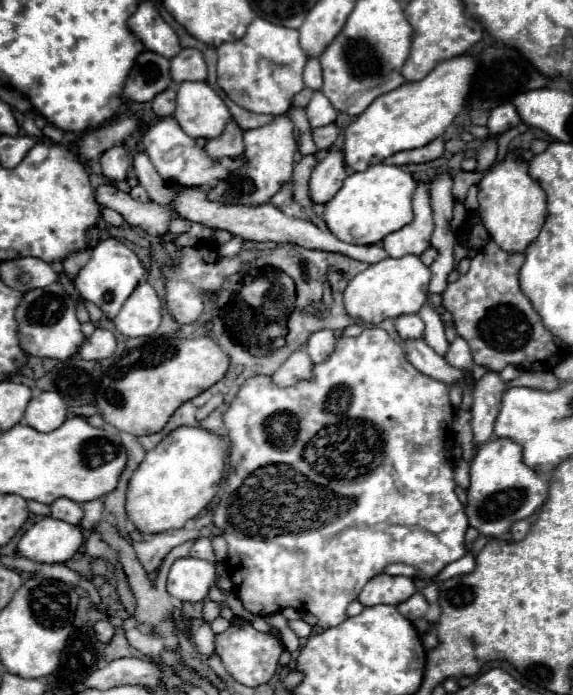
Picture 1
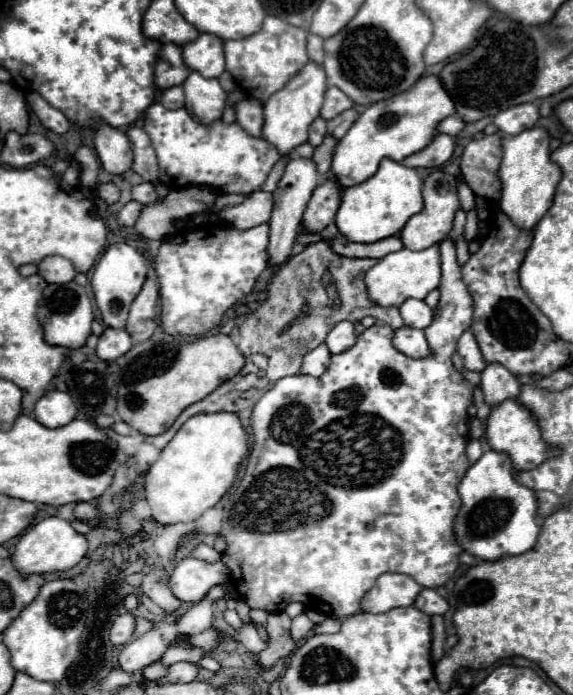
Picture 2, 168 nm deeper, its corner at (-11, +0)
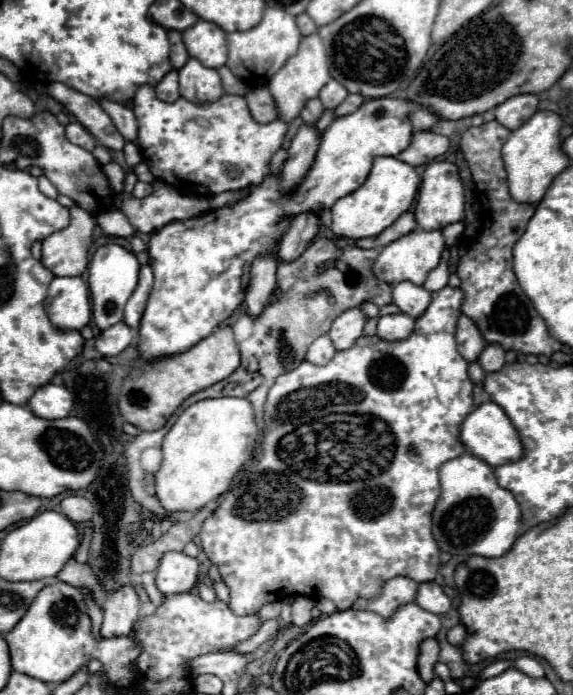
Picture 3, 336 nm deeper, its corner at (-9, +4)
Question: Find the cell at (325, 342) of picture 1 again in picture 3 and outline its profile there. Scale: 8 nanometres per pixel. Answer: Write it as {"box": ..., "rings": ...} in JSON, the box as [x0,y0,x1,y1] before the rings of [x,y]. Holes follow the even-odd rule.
{"box":[329,308,367,350],"rings":[[[349,308],[345,310],[331,326],[329,336],[335,344],[337,350],[347,350],[357,342],[357,338],[363,336],[363,326],[367,322],[367,316],[363,314],[361,308]]]}

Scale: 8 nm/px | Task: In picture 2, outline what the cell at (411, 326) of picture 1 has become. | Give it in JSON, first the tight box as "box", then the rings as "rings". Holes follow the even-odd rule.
{"box":[399,300,433,330],"rings":[[[407,300],[399,310],[401,310],[401,318],[405,320],[405,326],[425,330],[431,324],[433,310],[423,300]]]}

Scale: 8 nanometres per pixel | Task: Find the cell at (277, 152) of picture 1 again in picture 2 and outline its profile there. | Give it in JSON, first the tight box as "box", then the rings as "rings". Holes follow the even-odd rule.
{"box":[263,62,327,156],"rings":[[[307,62],[303,70],[297,72],[295,78],[287,82],[287,86],[275,92],[263,106],[263,140],[271,142],[281,156],[291,154],[297,146],[307,142],[309,124],[319,116],[319,108],[323,104],[323,94],[327,90],[325,70],[313,62]]]}

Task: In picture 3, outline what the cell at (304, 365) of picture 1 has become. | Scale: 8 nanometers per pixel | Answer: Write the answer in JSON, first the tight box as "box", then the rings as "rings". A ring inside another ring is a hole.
{"box":[307,334,335,364],"rings":[[[325,334],[325,336],[319,336],[307,350],[307,358],[311,364],[327,364],[335,354],[335,346],[331,342],[331,338]]]}

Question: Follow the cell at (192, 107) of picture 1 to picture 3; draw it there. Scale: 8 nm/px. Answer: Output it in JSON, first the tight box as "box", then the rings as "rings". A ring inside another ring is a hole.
{"box":[179,58,223,104],"rings":[[[189,58],[189,62],[179,70],[179,90],[183,98],[199,104],[213,102],[223,94],[217,70],[201,66],[195,58]]]}

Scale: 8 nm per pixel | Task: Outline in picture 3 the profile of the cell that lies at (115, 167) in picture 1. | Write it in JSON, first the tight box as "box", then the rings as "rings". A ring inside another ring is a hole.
{"box":[45,82,125,150],"rings":[[[51,82],[45,86],[45,92],[61,102],[95,138],[99,144],[111,150],[123,150],[125,138],[117,132],[111,118],[103,112],[99,102],[87,94],[81,94],[61,82]]]}

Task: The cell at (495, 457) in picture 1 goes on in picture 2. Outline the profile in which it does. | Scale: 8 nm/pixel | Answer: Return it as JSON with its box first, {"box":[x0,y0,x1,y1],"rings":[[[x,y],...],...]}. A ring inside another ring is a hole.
{"box":[455,450,539,560],"rings":[[[487,450],[467,470],[459,484],[459,496],[463,506],[455,518],[455,534],[465,552],[481,560],[497,560],[507,554],[523,554],[535,546],[539,534],[539,524],[535,520],[539,500],[535,498],[535,490],[517,480],[513,462],[507,454]]]}

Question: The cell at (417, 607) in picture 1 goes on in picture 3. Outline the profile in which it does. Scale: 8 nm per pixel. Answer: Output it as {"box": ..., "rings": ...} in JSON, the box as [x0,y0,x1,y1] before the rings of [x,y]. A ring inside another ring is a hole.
{"box":[415,582,451,614],"rings":[[[437,582],[419,584],[419,594],[415,602],[433,614],[445,614],[451,608],[451,600]]]}

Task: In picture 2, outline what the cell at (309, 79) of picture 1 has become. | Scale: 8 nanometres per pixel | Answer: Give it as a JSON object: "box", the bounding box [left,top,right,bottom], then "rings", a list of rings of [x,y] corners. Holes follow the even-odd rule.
{"box":[307,34,323,64],"rings":[[[309,34],[307,38],[307,54],[309,54],[309,60],[315,62],[315,64],[323,64],[323,38],[315,36],[315,34]]]}

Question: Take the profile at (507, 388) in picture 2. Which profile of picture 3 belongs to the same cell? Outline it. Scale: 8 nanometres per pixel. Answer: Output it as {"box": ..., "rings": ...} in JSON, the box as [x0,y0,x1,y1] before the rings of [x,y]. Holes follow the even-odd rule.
{"box":[479,342,505,372],"rings":[[[495,342],[487,344],[485,350],[479,354],[479,364],[485,372],[501,370],[505,366],[505,350],[501,350],[501,346],[497,346]]]}

